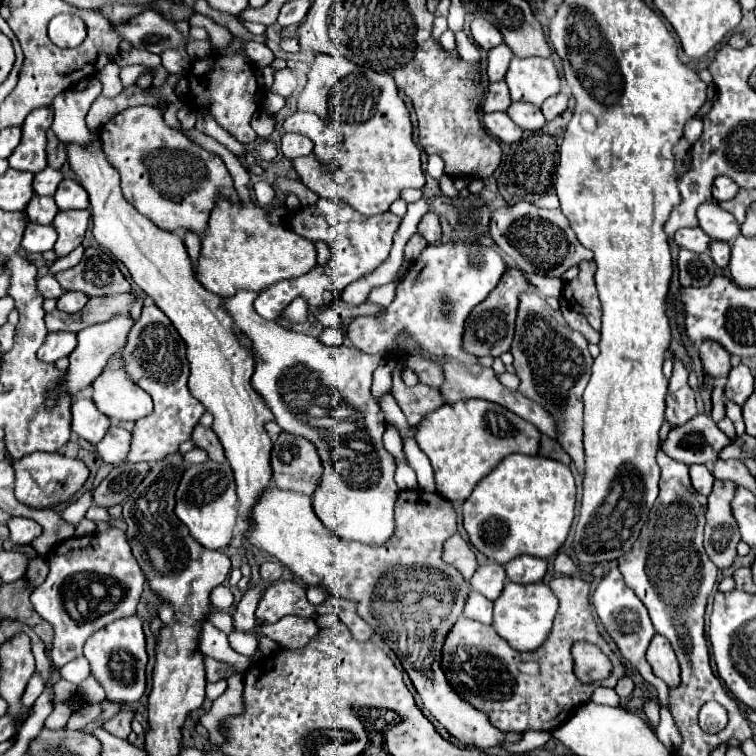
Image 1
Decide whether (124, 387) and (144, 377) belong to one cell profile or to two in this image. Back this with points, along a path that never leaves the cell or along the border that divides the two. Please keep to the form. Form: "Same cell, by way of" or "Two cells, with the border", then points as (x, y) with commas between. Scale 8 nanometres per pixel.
Two cells, with the border (120, 352), (127, 375), (143, 391), (146, 391), (151, 396), (154, 403), (154, 411), (136, 422)

